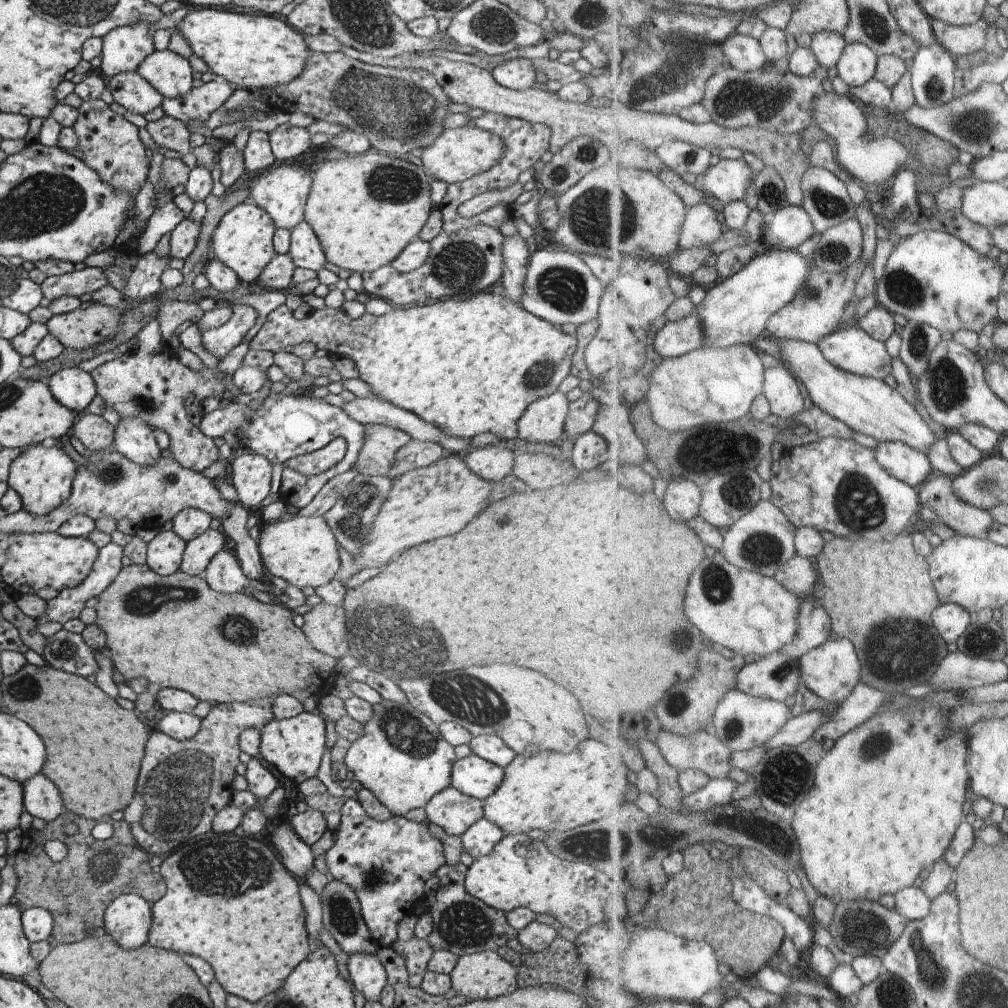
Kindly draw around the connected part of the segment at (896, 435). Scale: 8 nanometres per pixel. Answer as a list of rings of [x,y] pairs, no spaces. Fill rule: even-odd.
[[[773,335],[771,337],[781,346],[781,362],[787,362],[786,366],[805,384],[814,404],[847,422],[855,431],[870,435],[880,443],[907,442],[928,454],[931,446],[939,441],[938,434],[930,428],[926,418],[898,388],[892,388],[882,379],[840,368],[824,354],[819,343],[786,337],[781,339]]]

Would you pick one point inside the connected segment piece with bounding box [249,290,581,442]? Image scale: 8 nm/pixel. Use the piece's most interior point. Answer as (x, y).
(469, 365)

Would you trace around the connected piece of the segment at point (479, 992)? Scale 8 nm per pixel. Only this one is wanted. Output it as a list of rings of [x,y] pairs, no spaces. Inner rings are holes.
[[[491,950],[459,957],[454,970],[449,975],[451,976],[451,987],[458,994],[458,1001],[493,999],[514,992],[518,988],[516,967],[502,959],[496,951]]]

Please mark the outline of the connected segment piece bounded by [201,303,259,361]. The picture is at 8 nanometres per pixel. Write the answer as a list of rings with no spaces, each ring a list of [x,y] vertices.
[[[250,304],[232,305],[229,319],[218,328],[201,333],[204,348],[221,361],[242,342],[245,334],[256,324],[259,312]]]

